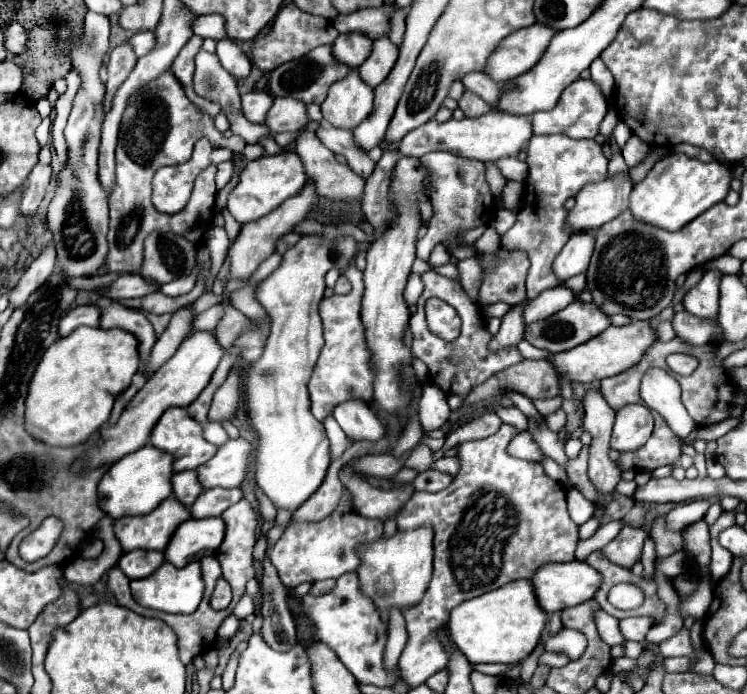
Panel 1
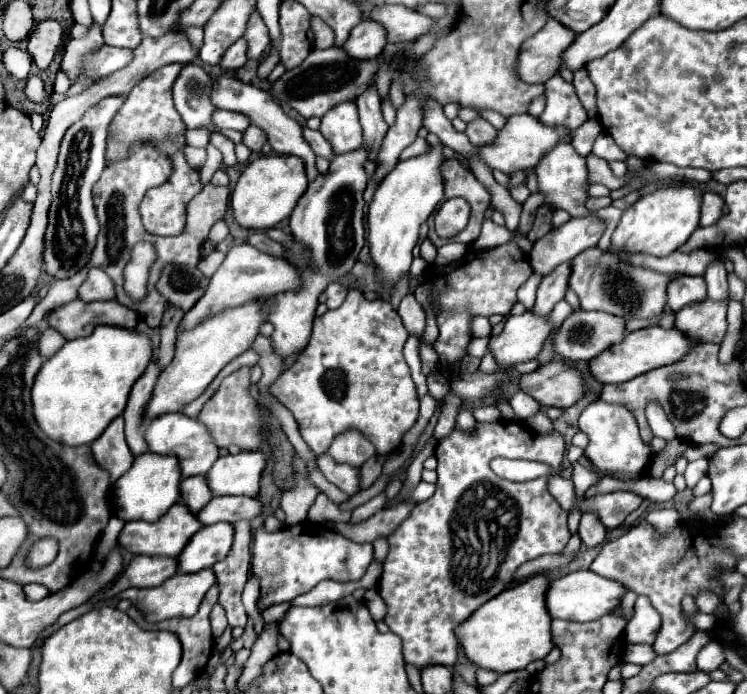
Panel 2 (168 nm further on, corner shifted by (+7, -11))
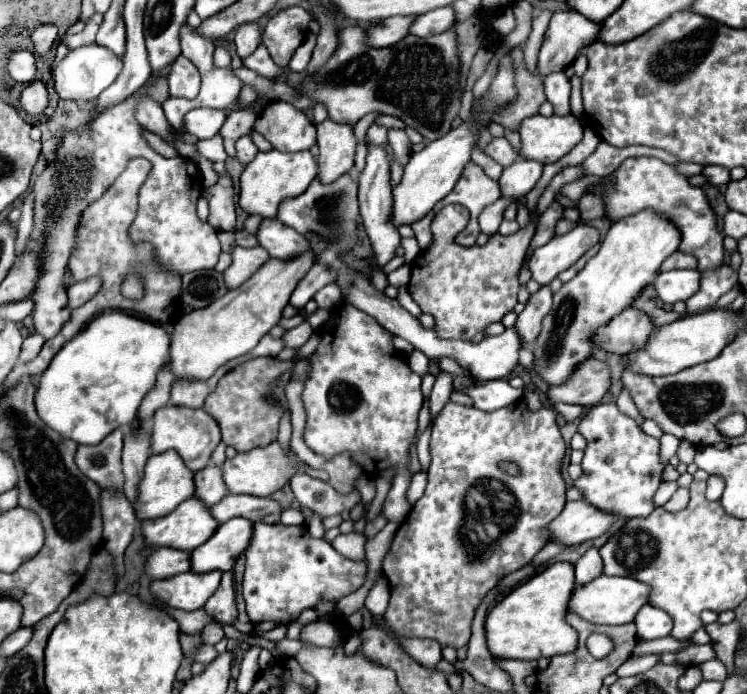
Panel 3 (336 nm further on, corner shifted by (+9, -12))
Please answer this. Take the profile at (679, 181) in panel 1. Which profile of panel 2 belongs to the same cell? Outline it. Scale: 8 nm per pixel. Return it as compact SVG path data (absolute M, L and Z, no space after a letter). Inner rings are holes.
M674 183L640 197L634 205L630 205L624 211L612 235L610 251L626 249L632 253L640 251L650 255L670 255L680 245L684 245L686 239L692 235L692 231L698 227L702 195L704 193L698 187L692 187L690 183Z

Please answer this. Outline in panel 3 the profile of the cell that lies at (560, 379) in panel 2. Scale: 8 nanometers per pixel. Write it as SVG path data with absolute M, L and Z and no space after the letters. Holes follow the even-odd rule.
M590 358L570 382L562 384L560 388L550 388L546 394L552 402L566 402L566 404L580 404L580 406L596 406L602 396L610 390L610 368L606 362Z

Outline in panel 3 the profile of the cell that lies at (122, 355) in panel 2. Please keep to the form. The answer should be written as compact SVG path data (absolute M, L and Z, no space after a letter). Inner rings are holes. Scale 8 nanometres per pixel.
M104 310L54 356L36 390L42 422L62 438L78 444L98 444L112 430L130 426L142 398L154 388L156 374L170 362L170 334L122 310Z

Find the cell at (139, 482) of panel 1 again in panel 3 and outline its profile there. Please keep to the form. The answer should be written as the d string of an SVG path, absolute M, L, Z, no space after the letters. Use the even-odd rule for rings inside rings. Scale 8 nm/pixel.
M168 450L162 454L154 454L146 462L146 472L144 472L144 478L140 484L138 504L134 504L136 516L140 520L166 516L168 512L172 512L180 502L184 502L190 496L194 496L194 472L184 464L184 460L178 456L178 452Z

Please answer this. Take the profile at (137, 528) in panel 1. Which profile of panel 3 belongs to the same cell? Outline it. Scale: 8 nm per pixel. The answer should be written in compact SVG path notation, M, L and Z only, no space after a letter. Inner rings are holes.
M194 496L162 518L144 520L142 536L154 546L170 546L192 552L204 544L216 532L216 528L218 522L210 514L210 508Z

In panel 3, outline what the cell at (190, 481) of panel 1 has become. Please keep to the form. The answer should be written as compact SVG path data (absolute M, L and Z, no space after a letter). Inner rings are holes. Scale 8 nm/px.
M206 466L204 470L198 470L194 482L196 482L196 496L206 506L218 504L228 494L228 488L222 478L222 470L218 466Z

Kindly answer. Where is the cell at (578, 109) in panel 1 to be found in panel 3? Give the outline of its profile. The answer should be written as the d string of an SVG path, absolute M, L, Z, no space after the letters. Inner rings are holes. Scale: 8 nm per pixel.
M554 72L544 76L546 98L554 106L554 114L570 114L570 80L564 72Z

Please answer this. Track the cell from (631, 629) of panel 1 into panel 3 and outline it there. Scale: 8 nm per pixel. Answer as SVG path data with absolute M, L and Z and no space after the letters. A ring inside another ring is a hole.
M646 604L646 608L642 608L642 612L638 612L634 622L638 628L638 636L644 640L664 638L672 630L672 616L668 612L664 612L662 608L654 608L650 604Z

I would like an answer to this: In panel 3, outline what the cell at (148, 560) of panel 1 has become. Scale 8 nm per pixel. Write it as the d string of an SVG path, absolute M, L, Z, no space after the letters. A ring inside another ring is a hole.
M158 548L144 566L144 574L148 574L152 580L158 578L170 578L180 572L190 570L190 552L176 550L176 548Z

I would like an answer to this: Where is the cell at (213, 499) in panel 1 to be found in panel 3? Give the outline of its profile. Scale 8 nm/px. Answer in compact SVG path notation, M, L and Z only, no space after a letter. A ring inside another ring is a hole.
M228 494L218 506L212 506L212 516L216 516L220 524L238 516L252 522L262 520L266 524L276 524L280 522L280 512L282 508L274 498L258 498L248 494Z

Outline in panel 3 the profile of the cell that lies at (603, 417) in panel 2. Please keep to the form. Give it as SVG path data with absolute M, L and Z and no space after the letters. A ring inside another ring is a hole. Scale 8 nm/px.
M596 404L580 420L578 432L588 440L582 460L582 476L574 480L588 504L602 512L648 516L654 510L654 492L662 482L664 464L660 462L660 442L646 436L636 420L624 416L616 404Z

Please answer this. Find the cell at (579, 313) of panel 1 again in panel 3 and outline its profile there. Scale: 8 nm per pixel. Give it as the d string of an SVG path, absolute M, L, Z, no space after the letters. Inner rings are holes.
M626 308L626 312L620 312L606 326L600 328L594 342L598 344L598 348L626 356L634 350L644 348L654 330L656 324L646 312L638 308Z

